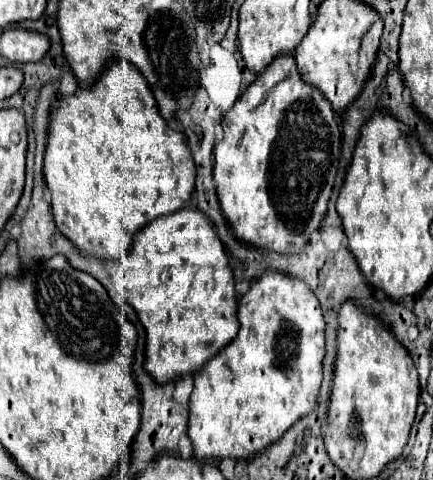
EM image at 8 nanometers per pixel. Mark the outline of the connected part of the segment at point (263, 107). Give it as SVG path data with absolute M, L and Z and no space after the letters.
M289 54L275 58L269 68L279 68L287 78L269 88L261 80L253 82L233 104L233 108L227 110L221 120L223 138L215 146L213 180L221 212L241 242L277 254L297 254L309 242L311 232L319 228L327 212L327 200L331 196L339 164L339 118L323 92L303 82Z

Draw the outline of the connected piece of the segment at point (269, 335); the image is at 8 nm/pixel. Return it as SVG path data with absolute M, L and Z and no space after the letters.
M265 270L241 296L239 334L195 374L187 436L197 458L251 458L317 406L325 320L301 278Z

